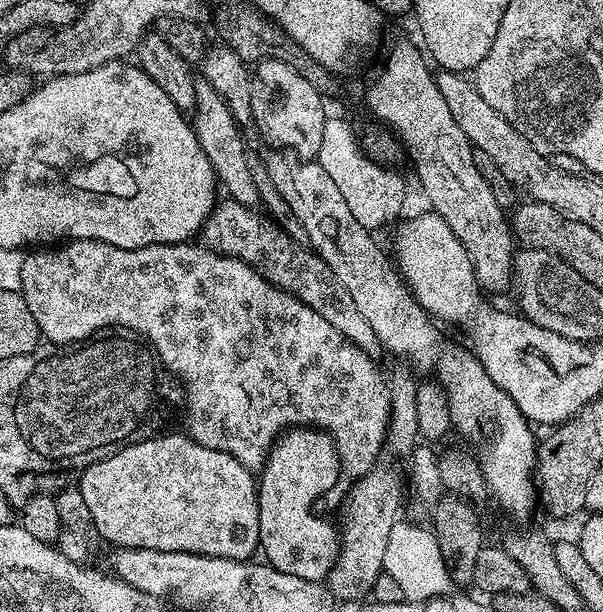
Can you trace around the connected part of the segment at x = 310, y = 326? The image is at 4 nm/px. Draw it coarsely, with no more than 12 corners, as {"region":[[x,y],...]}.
{"region":[[202,243],[23,259],[55,346],[109,325],[184,386],[185,432],[261,470],[325,430],[379,460],[390,386],[259,270]]}

